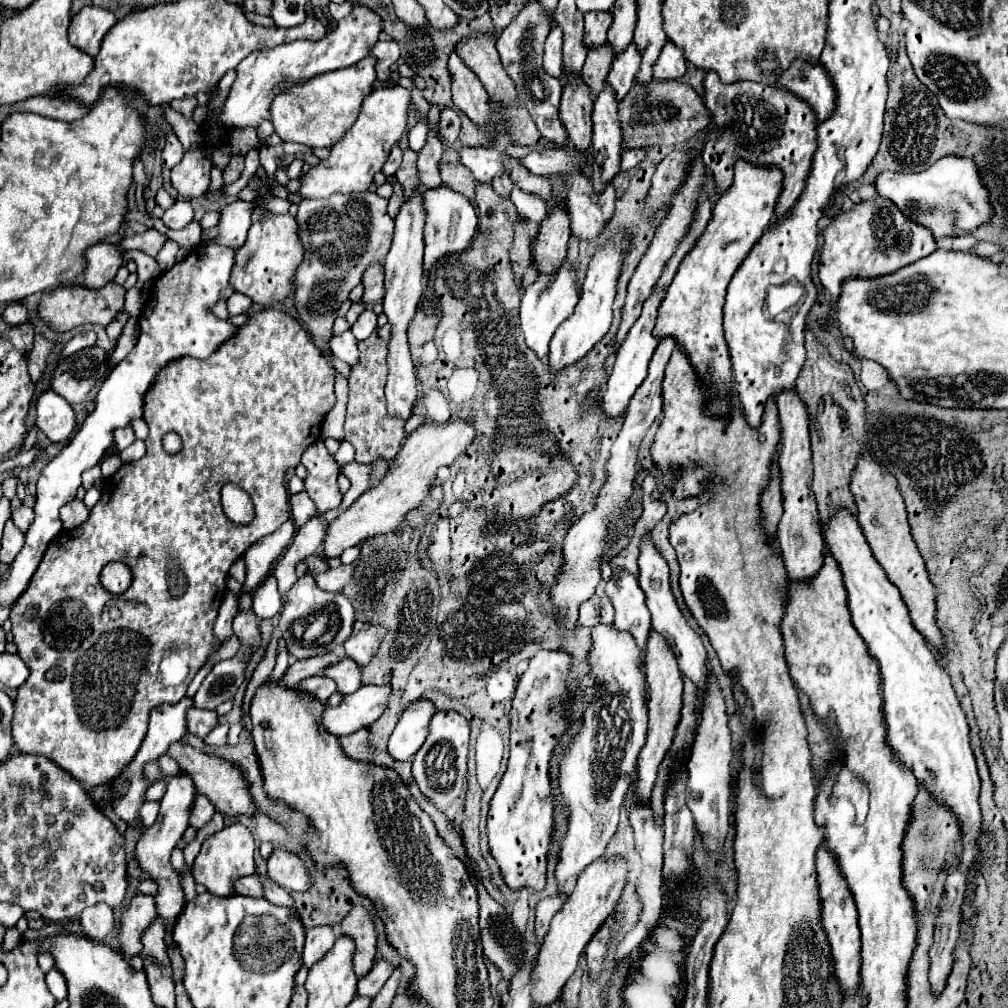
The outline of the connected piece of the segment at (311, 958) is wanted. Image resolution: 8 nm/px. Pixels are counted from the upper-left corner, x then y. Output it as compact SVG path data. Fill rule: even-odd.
M313 927L305 929L305 951L303 951L303 965L311 967L333 947L335 943L335 929L333 927Z

